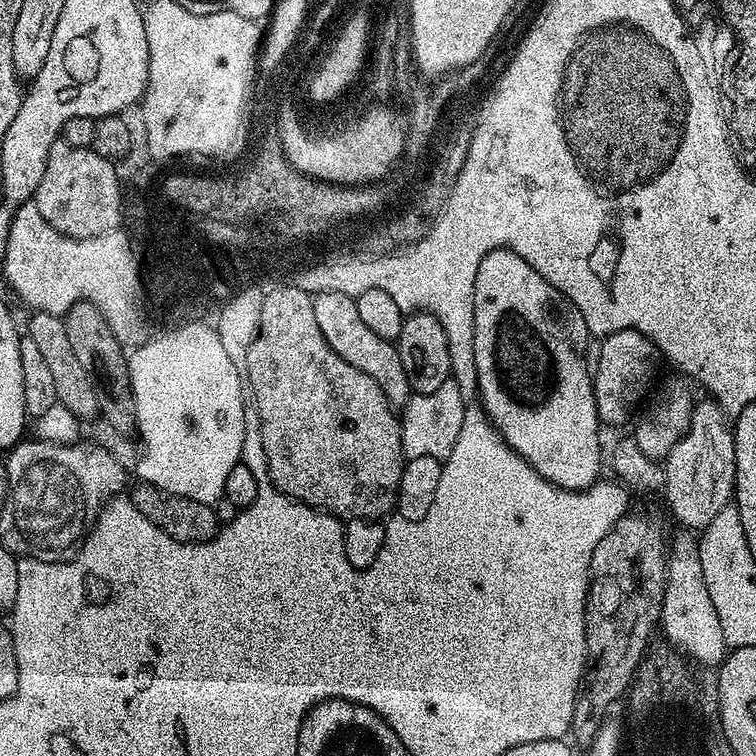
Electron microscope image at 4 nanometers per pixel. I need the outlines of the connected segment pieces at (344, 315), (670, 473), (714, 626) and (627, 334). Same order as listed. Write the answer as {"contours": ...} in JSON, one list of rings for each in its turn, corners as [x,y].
{"contours":[[[[318,292],[312,296],[314,306],[314,319],[318,321],[318,330],[322,330],[322,338],[350,366],[362,370],[364,374],[370,374],[378,386],[386,394],[389,404],[393,406],[403,406],[408,403],[409,396],[413,395],[410,382],[406,378],[406,370],[402,370],[402,358],[395,343],[386,338],[378,338],[378,334],[373,334],[358,315],[358,306],[355,296],[338,294],[337,292]]],[[[711,398],[692,409],[686,434],[662,461],[664,487],[662,497],[674,519],[688,530],[702,530],[734,496],[736,486],[736,451],[729,417]]],[[[680,530],[674,536],[674,566],[668,570],[668,585],[664,591],[664,608],[660,611],[663,639],[689,661],[697,660],[706,667],[715,669],[723,664],[729,651],[722,634],[722,622],[710,602],[710,590],[706,590],[706,578],[702,578],[702,558],[698,558],[700,545],[691,531]]],[[[633,328],[618,330],[614,334],[603,337],[599,344],[600,353],[597,354],[596,360],[594,356],[592,393],[594,402],[598,406],[600,423],[604,426],[624,424],[628,420],[628,415],[632,411],[635,413],[645,397],[649,395],[653,387],[652,379],[655,378],[660,364],[662,365],[662,357],[654,342],[650,342],[650,338],[638,334],[638,330]]]]}

